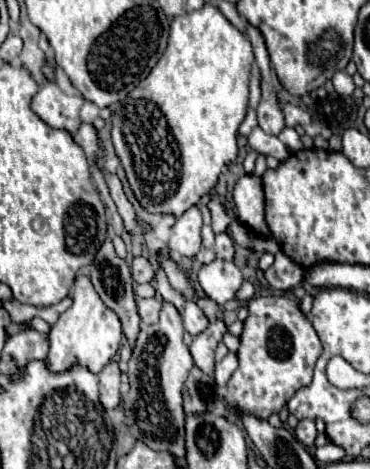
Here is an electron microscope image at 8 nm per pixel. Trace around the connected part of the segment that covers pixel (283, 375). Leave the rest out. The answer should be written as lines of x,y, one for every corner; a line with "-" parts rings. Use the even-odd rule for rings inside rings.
262,295
248,301
248,319
244,321
244,331
240,335
240,349
238,349
238,369
234,371
232,379
228,381
228,405
252,413
256,417
268,419
270,413
278,413
280,407
302,387
310,385
314,363
322,353
322,343
310,323
310,319
300,311
294,299
284,295

